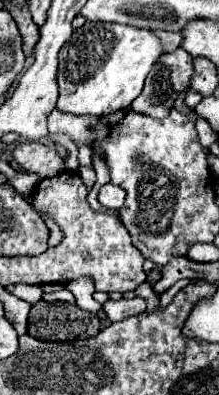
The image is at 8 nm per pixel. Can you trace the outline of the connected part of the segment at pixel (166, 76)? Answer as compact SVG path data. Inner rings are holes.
M183 48L163 54L155 64L155 72L147 76L143 92L133 100L131 108L153 118L167 116L177 94L189 86L191 72L193 58Z

